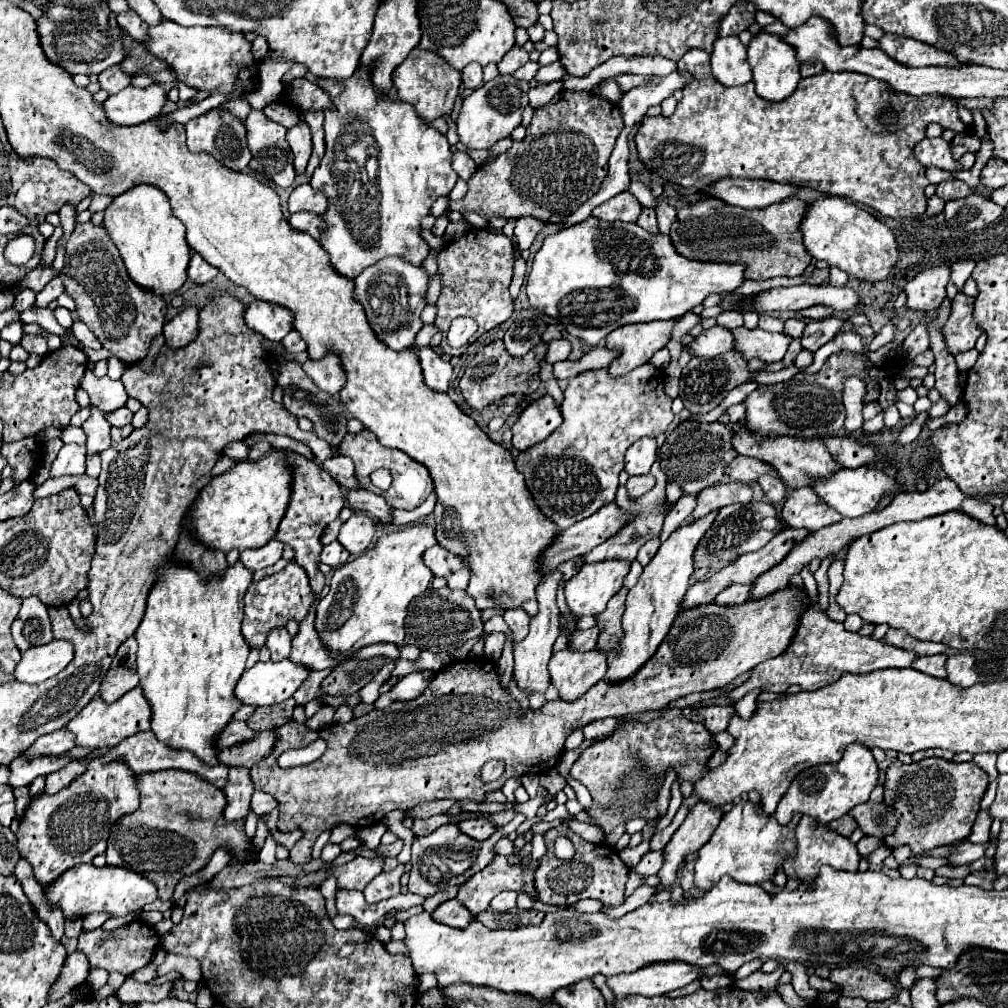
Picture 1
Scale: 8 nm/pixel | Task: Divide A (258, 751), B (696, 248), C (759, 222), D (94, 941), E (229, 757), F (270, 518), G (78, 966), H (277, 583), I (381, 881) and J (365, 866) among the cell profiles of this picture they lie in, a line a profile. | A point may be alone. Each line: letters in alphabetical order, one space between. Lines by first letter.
A E
B C
D
F
G
H
I
J

